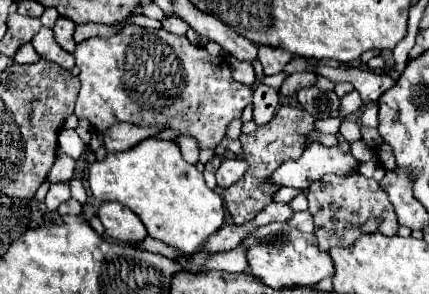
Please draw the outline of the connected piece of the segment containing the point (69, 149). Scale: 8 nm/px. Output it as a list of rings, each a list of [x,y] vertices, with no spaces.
[[[64,130],[60,136],[58,136],[58,144],[60,144],[60,148],[68,154],[68,156],[72,156],[74,160],[78,160],[80,158],[80,154],[84,152],[84,142],[80,140],[80,136],[74,132],[74,130]]]

